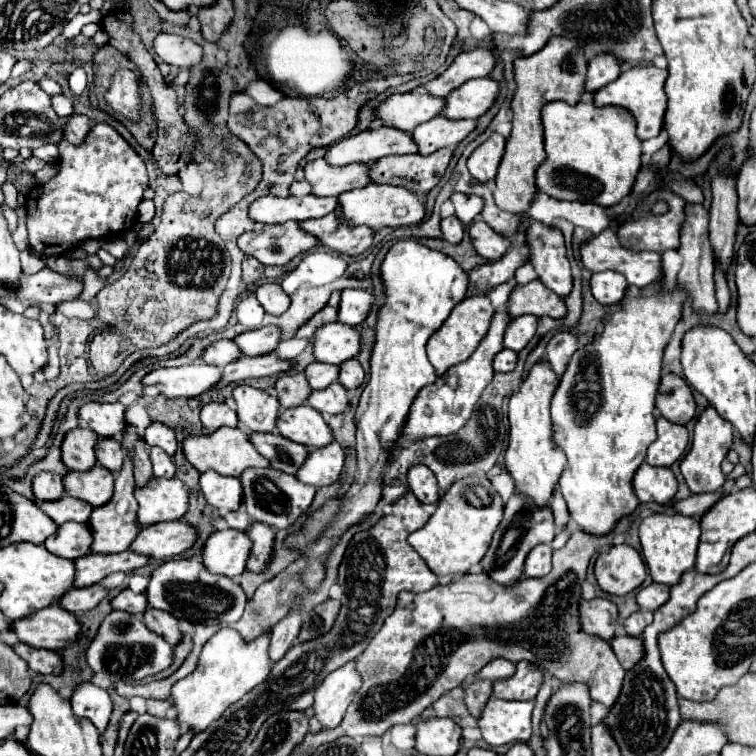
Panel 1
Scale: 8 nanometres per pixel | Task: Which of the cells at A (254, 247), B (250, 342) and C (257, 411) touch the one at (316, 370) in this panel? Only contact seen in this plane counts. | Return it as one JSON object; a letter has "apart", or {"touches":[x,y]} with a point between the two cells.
{"A":"apart","B":"apart","C":"apart"}

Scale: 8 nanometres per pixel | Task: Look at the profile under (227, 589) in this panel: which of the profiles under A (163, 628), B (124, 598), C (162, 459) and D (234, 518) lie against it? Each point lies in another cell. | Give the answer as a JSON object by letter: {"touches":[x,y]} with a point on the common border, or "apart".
{"A":{"touches":[163,611]},"B":{"touches":[146,599]},"C":"apart","D":"apart"}

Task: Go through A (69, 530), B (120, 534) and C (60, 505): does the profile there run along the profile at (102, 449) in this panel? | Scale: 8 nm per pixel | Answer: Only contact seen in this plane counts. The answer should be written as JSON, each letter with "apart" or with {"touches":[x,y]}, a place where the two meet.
{"A":"apart","B":{"touches":[121,467]},"C":"apart"}

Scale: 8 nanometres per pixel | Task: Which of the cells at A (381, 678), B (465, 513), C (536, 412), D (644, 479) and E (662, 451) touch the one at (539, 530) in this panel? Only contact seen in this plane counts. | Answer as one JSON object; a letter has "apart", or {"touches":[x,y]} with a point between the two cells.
{"A":{"touches":[500,583]},"B":{"touches":[494,533]},"C":{"touches":[530,499]},"D":"apart","E":"apart"}

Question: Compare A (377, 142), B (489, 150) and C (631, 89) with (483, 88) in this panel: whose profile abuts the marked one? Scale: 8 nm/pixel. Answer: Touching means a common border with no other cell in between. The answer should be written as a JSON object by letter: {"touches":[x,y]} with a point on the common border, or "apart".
{"A":"apart","B":"apart","C":"apart"}

